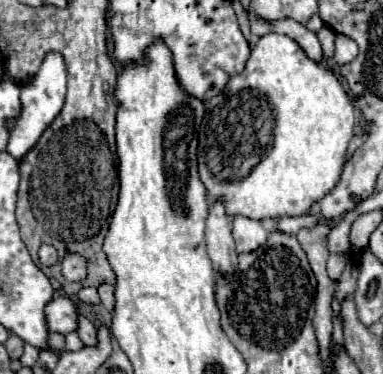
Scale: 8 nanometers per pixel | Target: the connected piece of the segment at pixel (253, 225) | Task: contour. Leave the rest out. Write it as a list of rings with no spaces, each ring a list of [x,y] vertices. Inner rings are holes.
[[[235,216],[233,218],[233,238],[237,244],[239,254],[247,254],[257,250],[261,244],[267,240],[267,232],[261,222],[245,218],[245,216]]]

